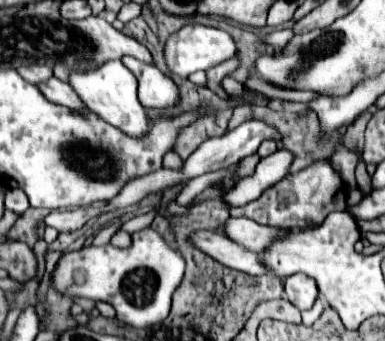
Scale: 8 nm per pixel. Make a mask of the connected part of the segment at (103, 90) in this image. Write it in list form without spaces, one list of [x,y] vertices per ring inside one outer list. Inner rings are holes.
[[[106,62],[92,72],[70,72],[70,86],[76,90],[76,94],[80,94],[90,112],[98,114],[102,120],[116,126],[124,134],[132,138],[142,138],[148,134],[150,118],[146,116],[144,106],[138,102],[138,82],[122,62]]]

